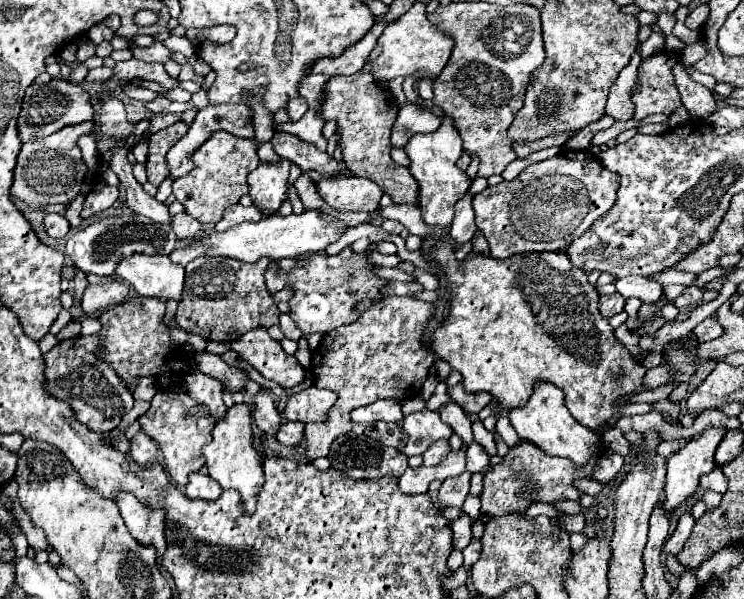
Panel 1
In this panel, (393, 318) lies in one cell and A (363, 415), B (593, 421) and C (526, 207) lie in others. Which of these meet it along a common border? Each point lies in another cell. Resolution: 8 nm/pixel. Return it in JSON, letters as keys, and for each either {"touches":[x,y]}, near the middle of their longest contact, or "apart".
{"A":{"touches":[372,403]},"B":{"touches":[429,350]},"C":"apart"}

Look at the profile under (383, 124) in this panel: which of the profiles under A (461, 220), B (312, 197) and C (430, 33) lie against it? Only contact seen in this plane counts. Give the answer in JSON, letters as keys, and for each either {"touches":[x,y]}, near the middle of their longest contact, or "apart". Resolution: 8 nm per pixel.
{"A":"apart","B":"apart","C":{"touches":[367,73]}}

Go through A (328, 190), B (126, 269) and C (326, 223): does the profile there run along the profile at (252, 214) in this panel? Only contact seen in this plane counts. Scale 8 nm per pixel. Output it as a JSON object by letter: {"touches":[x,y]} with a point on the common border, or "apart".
{"A":"apart","B":"apart","C":{"touches":[239,225]}}

